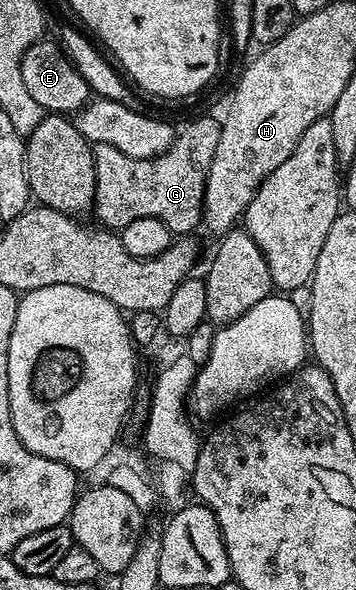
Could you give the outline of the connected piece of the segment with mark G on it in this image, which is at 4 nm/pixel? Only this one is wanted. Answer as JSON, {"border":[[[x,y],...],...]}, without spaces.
{"border":[[[201,116],[185,129],[178,131],[173,145],[163,154],[146,160],[131,158],[115,146],[93,145],[95,158],[95,198],[92,211],[109,230],[126,228],[135,218],[159,218],[174,234],[189,234],[203,220],[205,207],[205,183],[211,170],[211,158],[215,158],[215,146],[219,146],[221,120],[213,116]]]}

